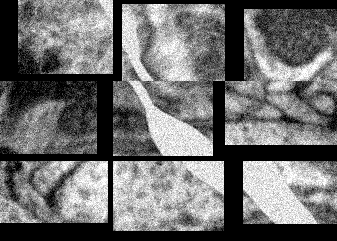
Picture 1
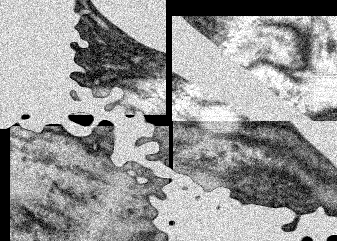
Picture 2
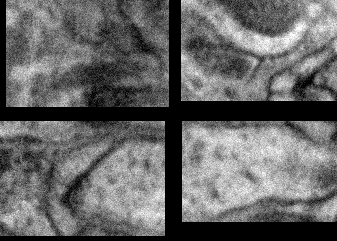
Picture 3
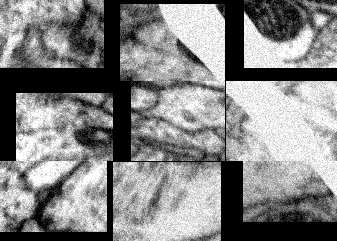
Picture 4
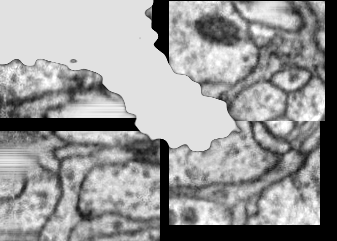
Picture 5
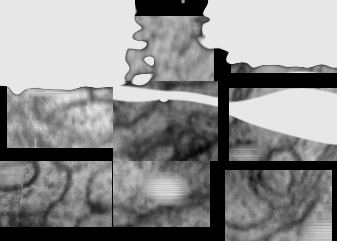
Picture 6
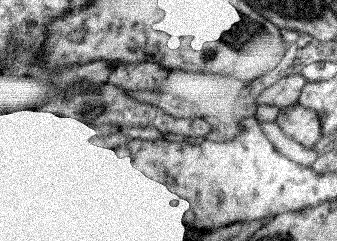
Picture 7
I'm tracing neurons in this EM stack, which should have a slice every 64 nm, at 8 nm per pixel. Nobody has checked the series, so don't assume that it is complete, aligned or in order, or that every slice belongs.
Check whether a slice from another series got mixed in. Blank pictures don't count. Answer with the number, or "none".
2

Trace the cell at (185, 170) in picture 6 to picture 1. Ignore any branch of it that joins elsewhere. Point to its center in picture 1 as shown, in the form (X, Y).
(153, 197)

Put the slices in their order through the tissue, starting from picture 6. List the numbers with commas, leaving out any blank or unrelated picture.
6, 5, 7, 4, 3, 1

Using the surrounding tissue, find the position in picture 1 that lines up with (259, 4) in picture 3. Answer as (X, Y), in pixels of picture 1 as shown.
(287, 34)

